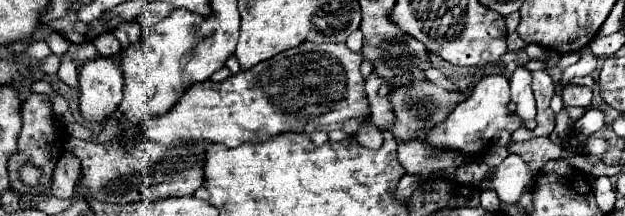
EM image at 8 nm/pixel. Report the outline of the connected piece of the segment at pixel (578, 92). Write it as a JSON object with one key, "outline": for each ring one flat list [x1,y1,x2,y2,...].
{"outline":[[567,85,567,89,563,91,563,101,565,105,577,105,577,107,591,107,591,89,589,87,581,87,581,85]]}

